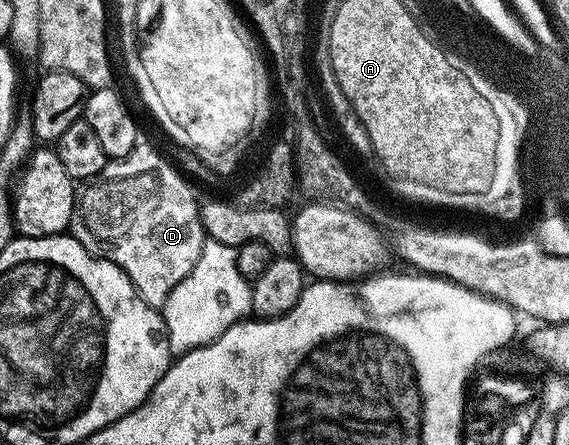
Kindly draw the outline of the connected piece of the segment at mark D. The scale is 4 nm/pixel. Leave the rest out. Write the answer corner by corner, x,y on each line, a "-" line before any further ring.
137,143
136,148
121,160
109,159
105,168
79,189
70,234
93,258
114,262
130,278
148,307
159,309
174,286
194,270
194,262
198,262
198,254
202,254
206,237
200,221
200,204
191,186
172,169
170,161
160,157
158,149
144,143

